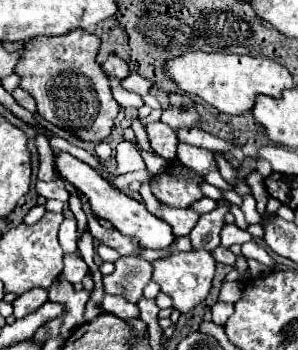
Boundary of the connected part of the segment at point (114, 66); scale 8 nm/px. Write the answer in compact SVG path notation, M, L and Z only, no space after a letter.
M111 56L111 58L103 64L103 70L105 70L109 76L115 76L115 78L119 78L119 80L123 80L123 78L129 76L129 66L127 66L127 62L123 62L121 58L115 58L115 56Z

